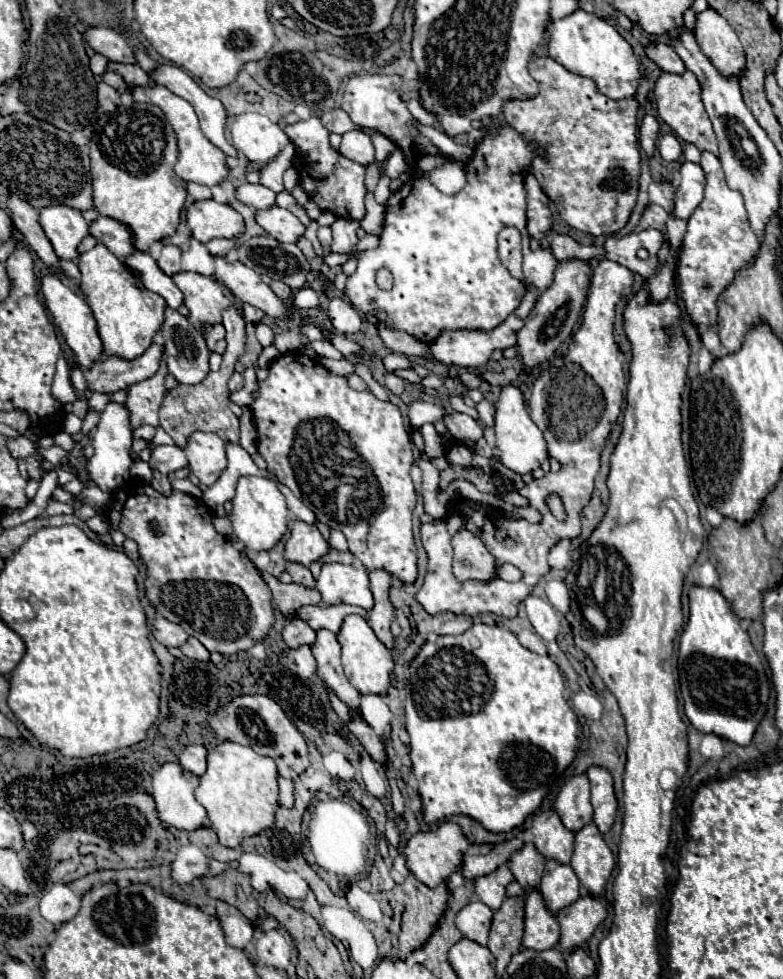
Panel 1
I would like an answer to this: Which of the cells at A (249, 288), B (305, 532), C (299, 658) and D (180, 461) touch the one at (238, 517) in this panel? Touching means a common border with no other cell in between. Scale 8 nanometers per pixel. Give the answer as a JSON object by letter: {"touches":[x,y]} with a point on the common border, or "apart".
{"A":"apart","B":{"touches":[289,528]},"C":"apart","D":"apart"}

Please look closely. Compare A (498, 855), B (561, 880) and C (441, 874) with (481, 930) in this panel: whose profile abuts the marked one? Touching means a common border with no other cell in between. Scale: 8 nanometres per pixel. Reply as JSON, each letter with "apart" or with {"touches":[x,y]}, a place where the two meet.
{"A":"apart","B":"apart","C":"apart"}

